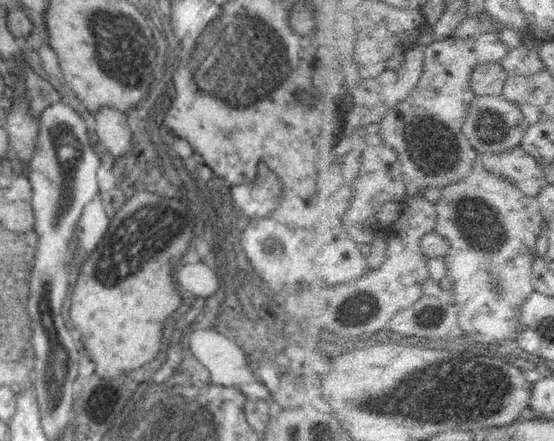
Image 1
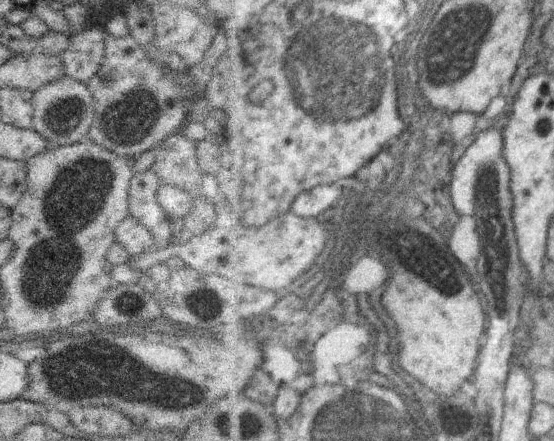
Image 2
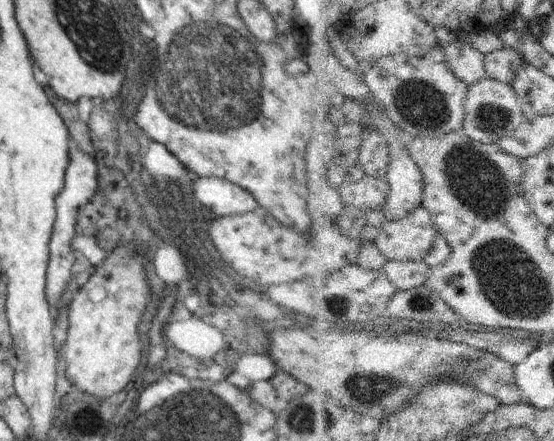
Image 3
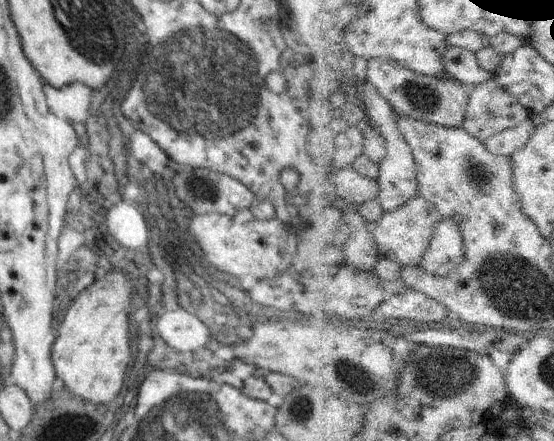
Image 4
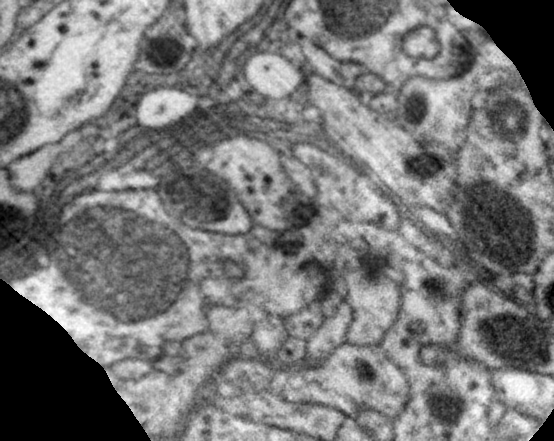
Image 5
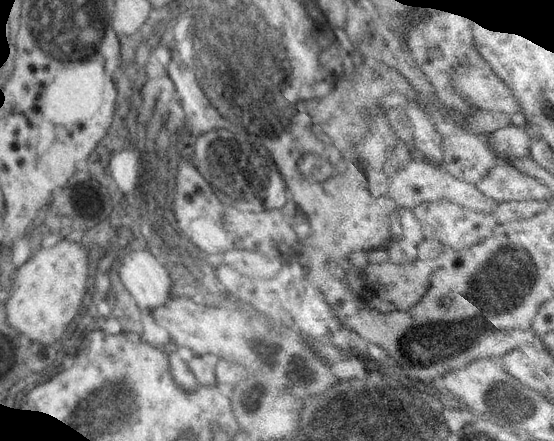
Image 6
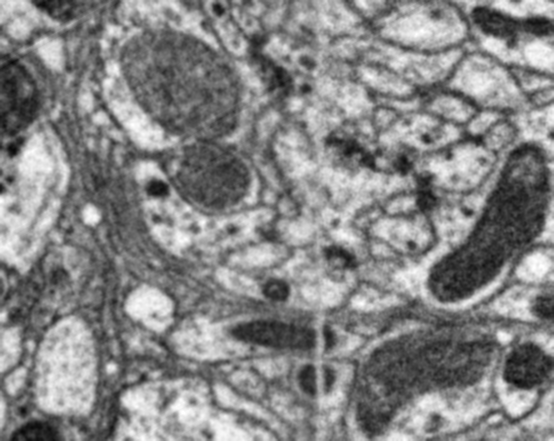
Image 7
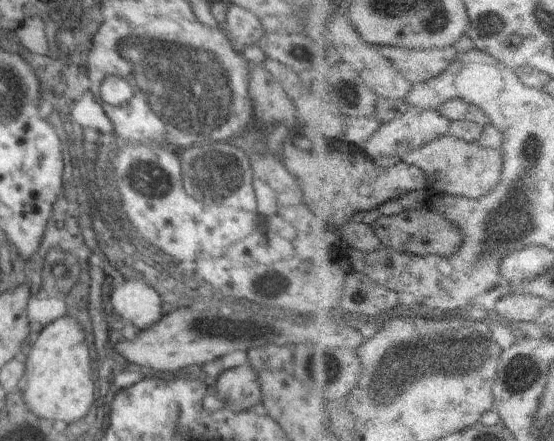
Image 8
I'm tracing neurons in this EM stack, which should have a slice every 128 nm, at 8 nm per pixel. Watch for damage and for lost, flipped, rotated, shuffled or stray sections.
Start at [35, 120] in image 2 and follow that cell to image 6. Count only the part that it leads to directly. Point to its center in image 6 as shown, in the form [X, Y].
[506, 184]

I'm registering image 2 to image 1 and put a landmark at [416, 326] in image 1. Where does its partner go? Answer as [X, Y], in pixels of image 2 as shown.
[130, 316]

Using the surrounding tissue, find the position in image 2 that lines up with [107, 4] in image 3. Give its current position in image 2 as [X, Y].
[446, 4]

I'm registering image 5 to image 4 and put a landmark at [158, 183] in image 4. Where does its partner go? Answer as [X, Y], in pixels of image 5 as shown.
[164, 166]

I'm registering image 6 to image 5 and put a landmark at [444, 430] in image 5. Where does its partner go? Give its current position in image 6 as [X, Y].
[530, 270]

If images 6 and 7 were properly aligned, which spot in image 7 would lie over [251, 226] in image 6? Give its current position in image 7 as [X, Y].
[243, 229]

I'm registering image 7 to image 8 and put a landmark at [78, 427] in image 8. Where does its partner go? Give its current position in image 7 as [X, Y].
[78, 427]

